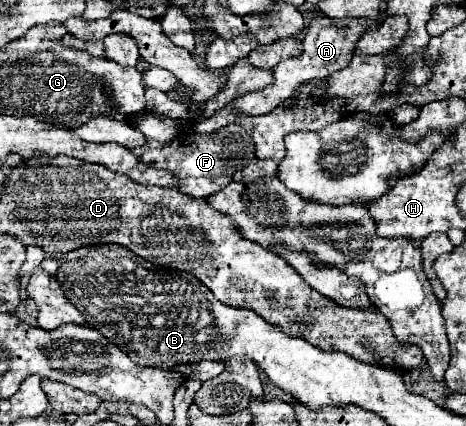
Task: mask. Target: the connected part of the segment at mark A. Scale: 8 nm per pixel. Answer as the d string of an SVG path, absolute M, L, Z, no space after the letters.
M316 18L312 20L306 28L304 28L304 38L302 38L302 52L296 54L296 58L286 58L284 62L280 62L280 66L276 66L274 74L274 82L272 86L266 86L266 90L260 90L260 94L244 94L240 98L234 98L230 102L230 106L238 112L238 114L268 114L270 110L274 110L280 102L284 102L286 98L290 98L296 92L296 86L310 82L312 78L328 78L330 74L342 70L344 66L348 66L352 52L354 52L354 44L360 38L360 34L364 34L368 28L372 28L374 24L378 24L378 20L366 20L366 18Z

